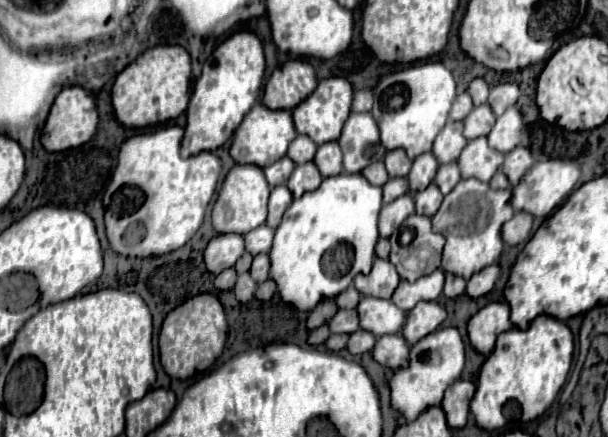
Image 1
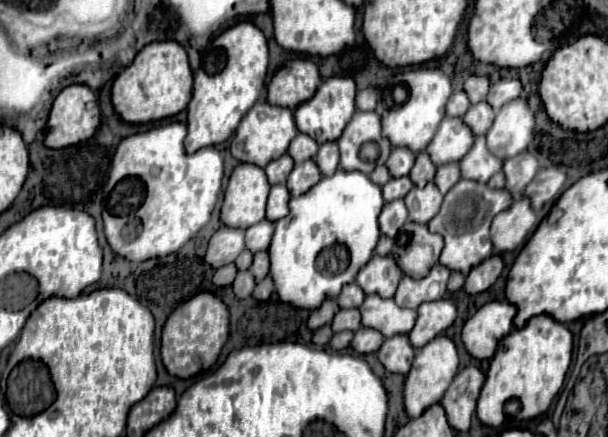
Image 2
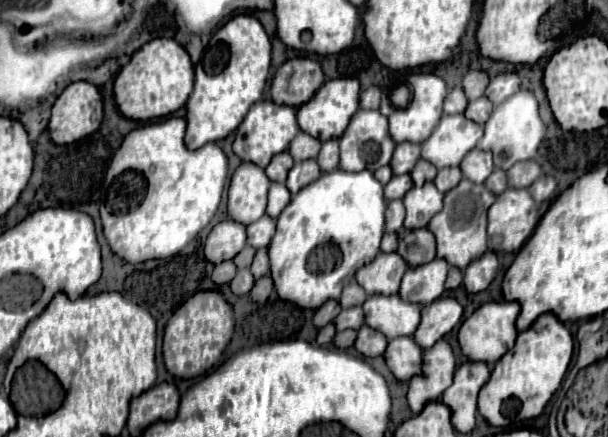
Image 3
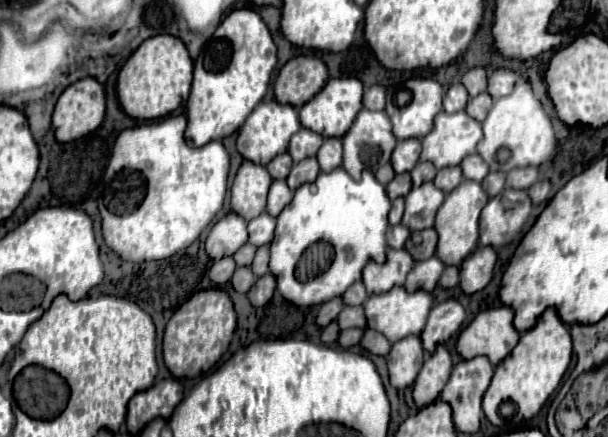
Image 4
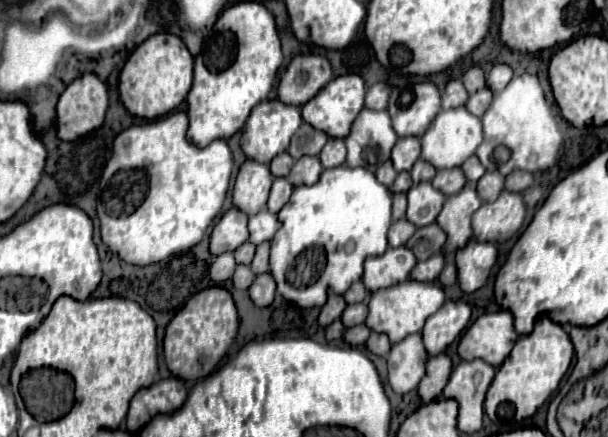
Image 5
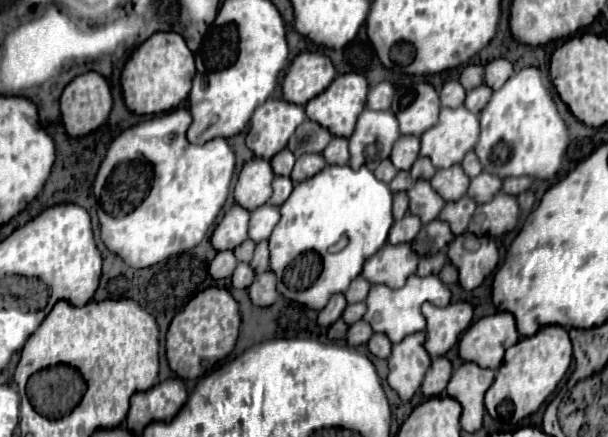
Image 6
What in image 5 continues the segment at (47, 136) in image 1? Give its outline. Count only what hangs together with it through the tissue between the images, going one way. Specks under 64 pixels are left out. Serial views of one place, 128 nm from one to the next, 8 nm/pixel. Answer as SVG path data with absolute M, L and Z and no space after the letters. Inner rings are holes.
M96 74L78 76L60 96L56 130L60 140L76 140L102 126L108 108L108 90Z

